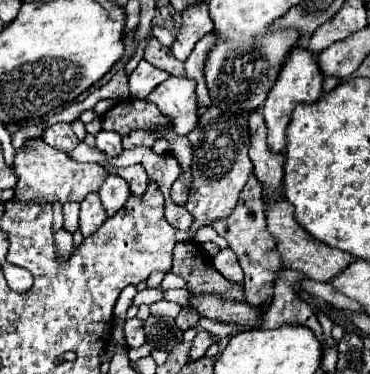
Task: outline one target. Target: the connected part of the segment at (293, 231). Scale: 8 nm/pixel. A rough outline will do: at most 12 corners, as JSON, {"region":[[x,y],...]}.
{"region":[[286,200],[264,204],[290,270],[332,282],[354,256],[314,240]]}

